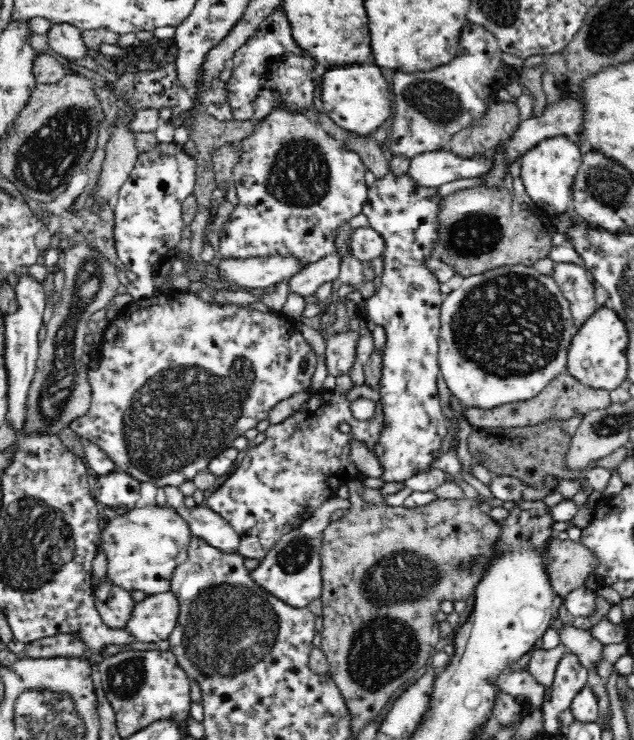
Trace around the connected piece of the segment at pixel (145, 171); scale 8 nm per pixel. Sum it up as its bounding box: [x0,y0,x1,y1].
[114,143,199,300]

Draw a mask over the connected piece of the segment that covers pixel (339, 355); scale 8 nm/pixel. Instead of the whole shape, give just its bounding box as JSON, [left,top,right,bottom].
[325,330,359,378]

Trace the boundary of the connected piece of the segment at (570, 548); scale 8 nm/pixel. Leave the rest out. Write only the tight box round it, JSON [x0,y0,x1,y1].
[541,535,595,596]

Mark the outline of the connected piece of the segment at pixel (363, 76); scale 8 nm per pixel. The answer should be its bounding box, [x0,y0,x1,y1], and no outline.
[321,64,392,138]

